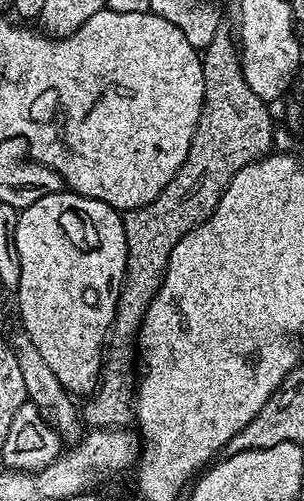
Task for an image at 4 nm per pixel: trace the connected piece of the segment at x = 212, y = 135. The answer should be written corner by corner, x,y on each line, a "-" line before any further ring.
222,29
214,33
214,41
203,48
202,58
202,81
204,82
204,104
202,113
198,117
198,125
194,129
194,141
190,141
190,153
186,153
186,161
174,173
170,185
150,201
150,205
140,207
137,211
129,211
123,216
124,228
126,229
126,273
124,274
124,284
118,297
116,306
116,319
112,322
110,332
110,342
106,347
104,356
104,366
100,372
100,382
96,385
96,390
87,396
82,403
82,419
89,428
107,429
110,427
128,427
134,419
134,404
136,401
137,376
134,368
138,363
138,351
133,344
137,342
140,326
146,317
146,309
150,309
150,301
158,293
158,289
164,280
166,267
168,265
168,255
194,229
198,224
205,223
214,213
222,193
230,185
234,173
238,173
246,165
250,165
256,159
262,159
273,150
272,147
272,115
269,104
250,89
246,83
246,77
242,73
240,64
240,49
237,40
228,32

